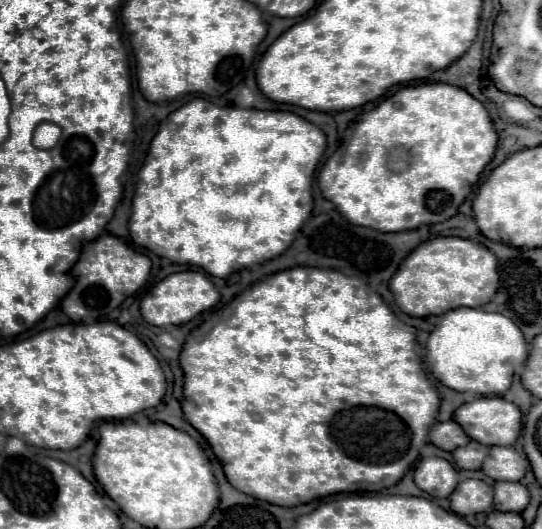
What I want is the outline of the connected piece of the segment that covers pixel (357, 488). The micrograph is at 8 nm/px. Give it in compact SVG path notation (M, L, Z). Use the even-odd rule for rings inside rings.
M297 266L280 273L266 277L264 281L256 283L242 295L234 297L222 309L214 311L206 323L196 327L180 353L180 365L184 369L184 415L194 429L198 429L206 441L210 443L214 455L220 459L226 479L242 493L252 495L256 499L280 505L280 507L296 507L308 503L312 499L328 497L334 493L372 493L382 491L386 487L396 485L412 461L418 459L420 447L426 441L426 435L436 421L436 413L440 407L440 399L432 383L426 379L422 361L414 349L416 345L416 329L402 323L392 309L382 301L378 293L374 293L360 277L348 277L335 269L322 267Z

